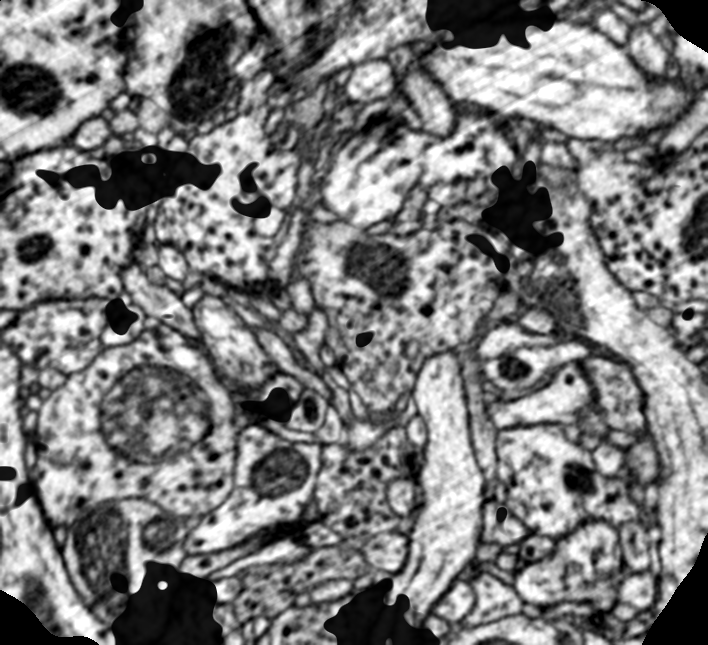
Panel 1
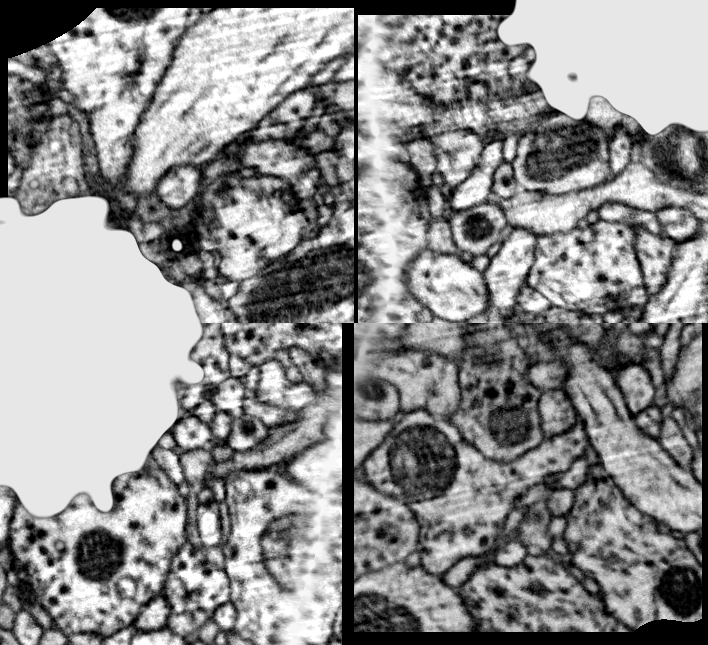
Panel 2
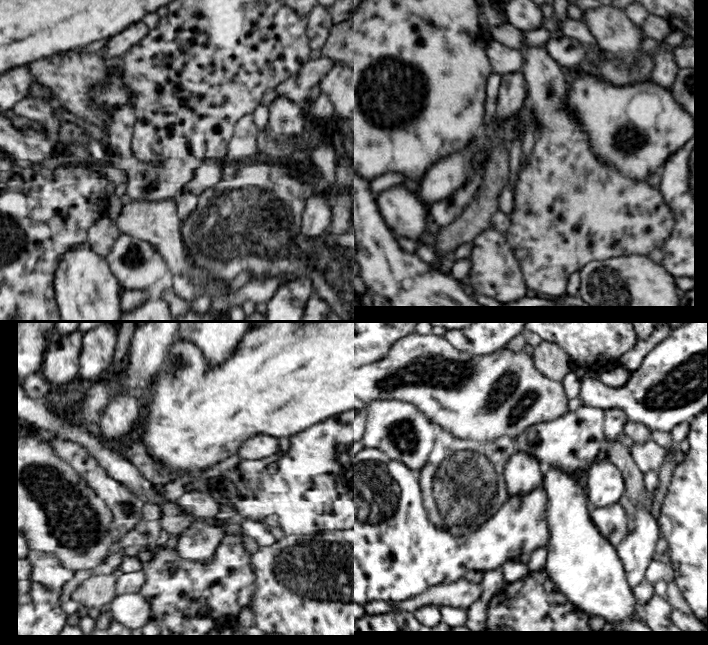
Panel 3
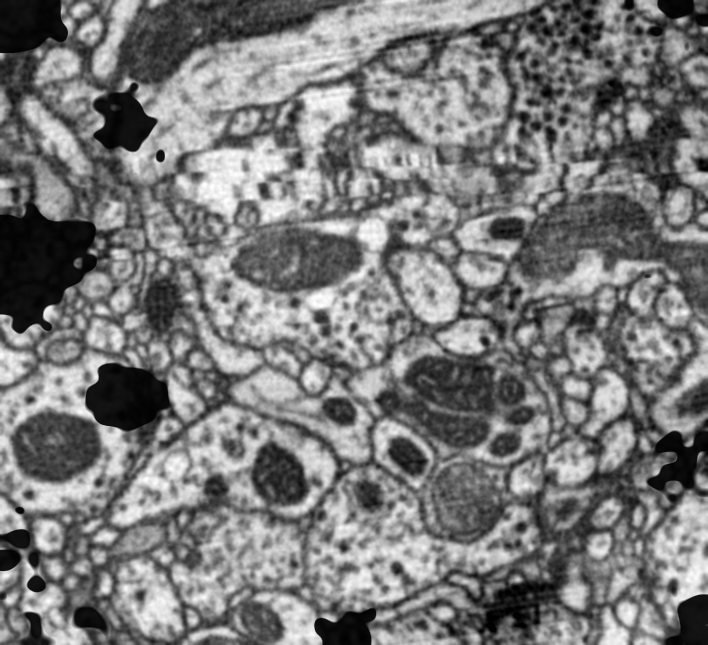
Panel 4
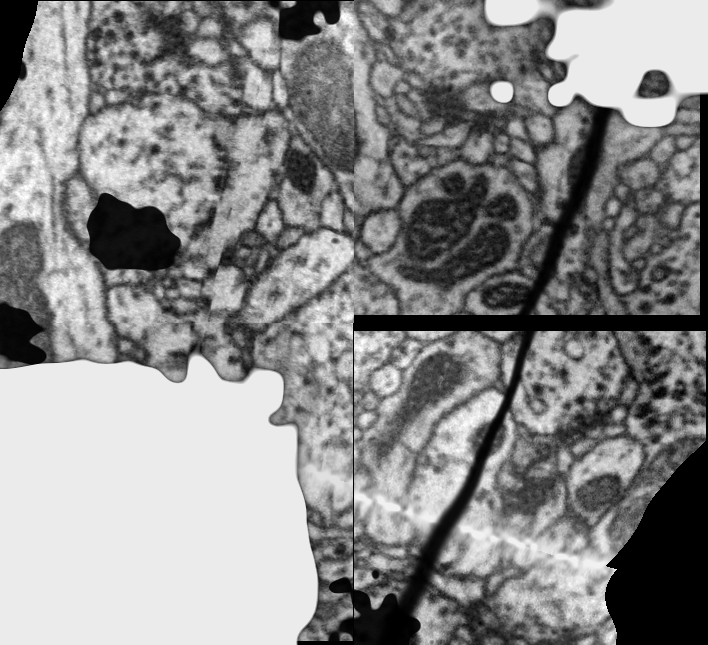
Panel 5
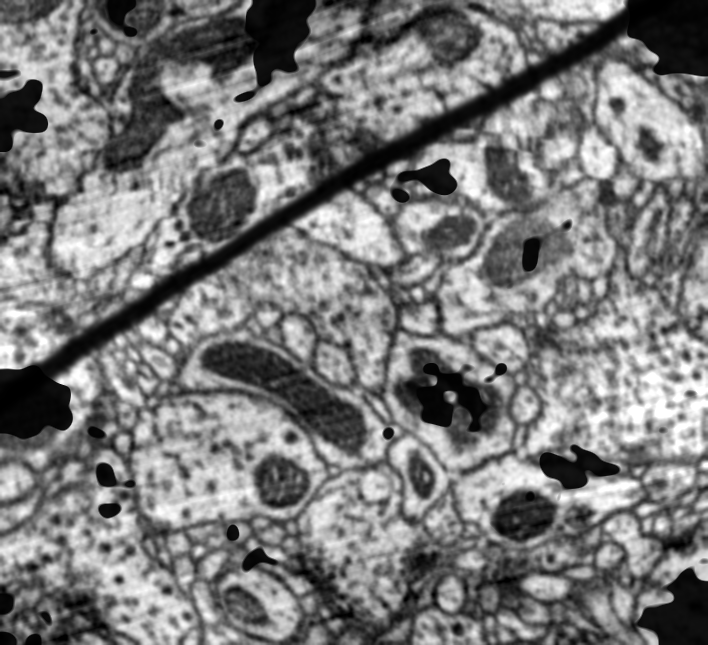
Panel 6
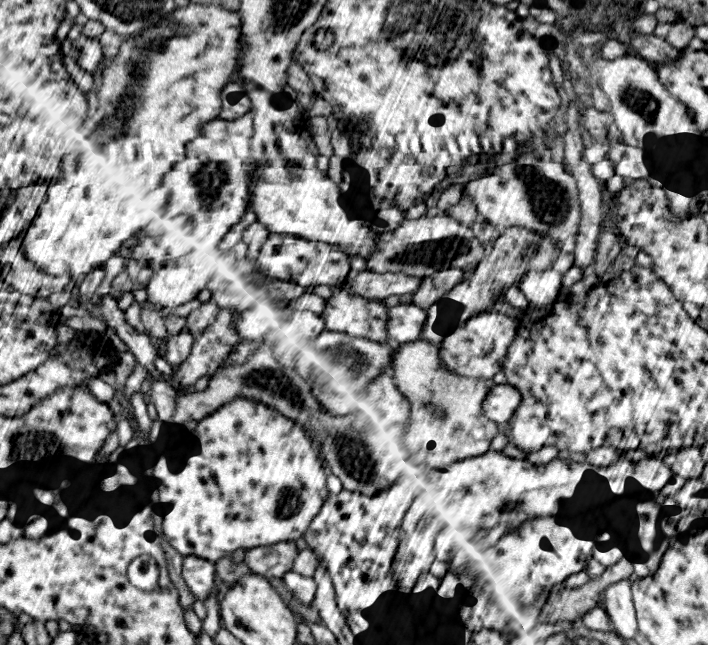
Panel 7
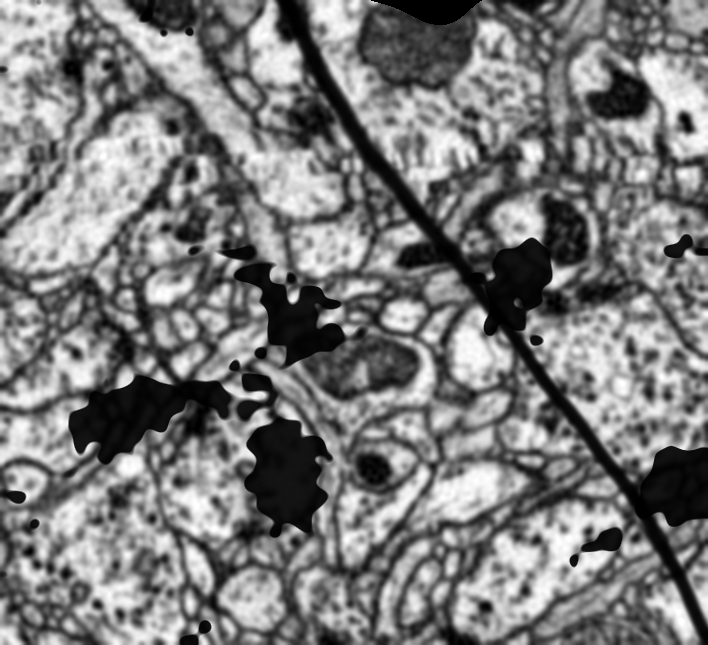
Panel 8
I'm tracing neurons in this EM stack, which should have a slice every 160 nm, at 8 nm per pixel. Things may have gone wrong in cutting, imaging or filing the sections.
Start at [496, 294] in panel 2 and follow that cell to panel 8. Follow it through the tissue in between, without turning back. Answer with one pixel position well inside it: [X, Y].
[404, 314]

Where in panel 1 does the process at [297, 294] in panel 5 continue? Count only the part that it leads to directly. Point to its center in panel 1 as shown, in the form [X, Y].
[444, 536]

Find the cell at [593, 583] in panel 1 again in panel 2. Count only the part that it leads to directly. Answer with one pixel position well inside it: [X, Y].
[653, 255]

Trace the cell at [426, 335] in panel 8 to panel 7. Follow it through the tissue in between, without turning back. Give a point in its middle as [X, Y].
[513, 253]

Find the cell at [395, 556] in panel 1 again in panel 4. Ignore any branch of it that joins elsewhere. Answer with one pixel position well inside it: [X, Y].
[526, 480]

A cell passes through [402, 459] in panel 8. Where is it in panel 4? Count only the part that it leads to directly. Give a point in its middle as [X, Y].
[335, 416]

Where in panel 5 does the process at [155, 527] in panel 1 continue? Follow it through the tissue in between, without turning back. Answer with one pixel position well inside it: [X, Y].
[596, 479]

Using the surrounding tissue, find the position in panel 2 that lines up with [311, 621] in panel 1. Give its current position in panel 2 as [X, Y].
[579, 521]

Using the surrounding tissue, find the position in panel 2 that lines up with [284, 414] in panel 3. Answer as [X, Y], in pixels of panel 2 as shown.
[198, 144]

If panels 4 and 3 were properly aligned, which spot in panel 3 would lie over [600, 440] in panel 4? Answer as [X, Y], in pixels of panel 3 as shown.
[600, 414]

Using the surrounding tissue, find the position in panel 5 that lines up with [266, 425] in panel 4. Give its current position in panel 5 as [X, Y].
[435, 443]

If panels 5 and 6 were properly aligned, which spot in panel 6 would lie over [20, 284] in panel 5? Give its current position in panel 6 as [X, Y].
[323, 3]

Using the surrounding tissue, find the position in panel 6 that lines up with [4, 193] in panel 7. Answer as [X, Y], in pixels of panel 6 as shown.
[5, 208]

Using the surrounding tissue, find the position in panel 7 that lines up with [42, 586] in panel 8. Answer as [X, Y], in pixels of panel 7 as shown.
[44, 594]

